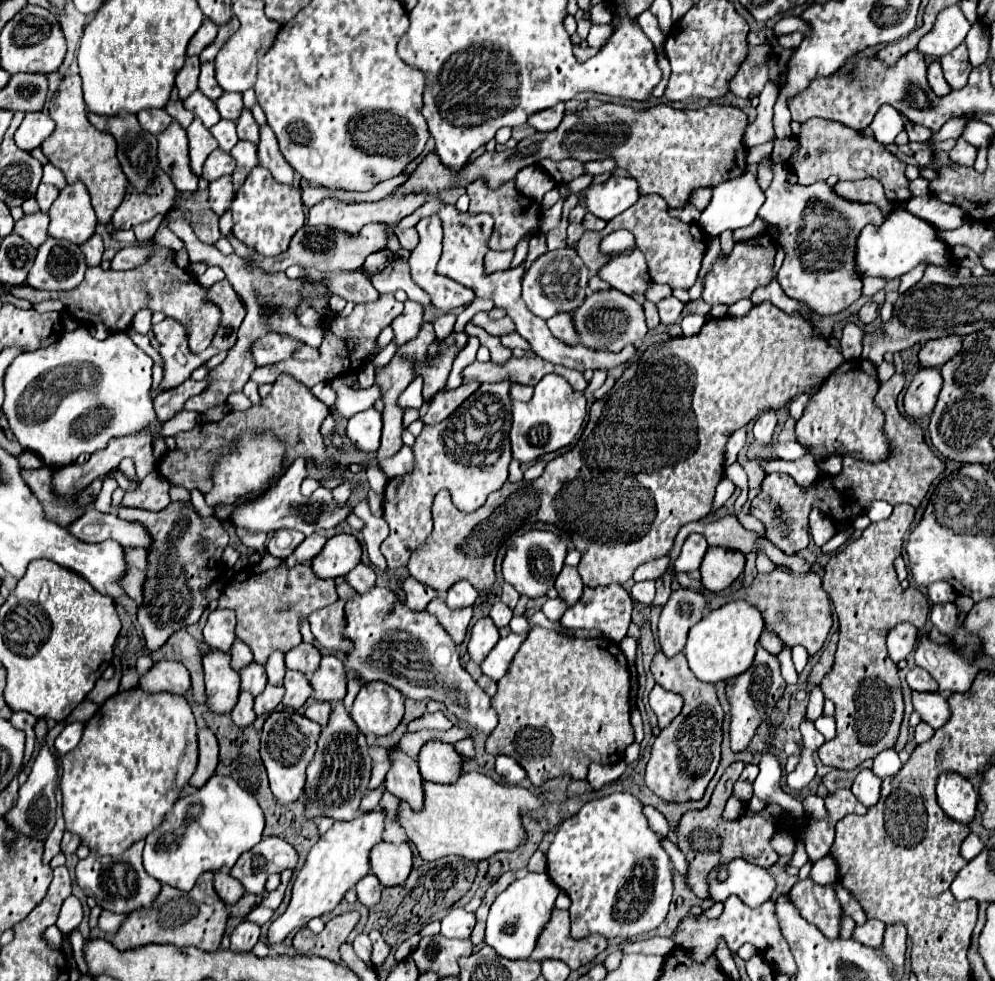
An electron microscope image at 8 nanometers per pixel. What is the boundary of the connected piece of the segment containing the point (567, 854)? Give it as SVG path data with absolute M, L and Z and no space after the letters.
M628 791L588 801L574 817L562 821L546 853L546 861L548 877L572 901L568 911L572 921L572 937L576 939L582 939L588 933L600 933L606 939L628 939L656 929L668 915L674 891L670 857L660 843L660 835L650 829L648 819L642 813L642 803Z

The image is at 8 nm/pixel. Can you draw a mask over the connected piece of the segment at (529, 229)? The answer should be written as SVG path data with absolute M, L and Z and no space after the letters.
M476 179L476 181L466 185L466 193L470 197L468 213L472 213L472 215L476 215L476 213L490 213L494 217L492 237L488 239L488 247L490 249L496 249L496 251L516 249L516 245L524 237L532 237L532 235L536 235L540 231L540 217L542 217L540 215L540 205L536 201L532 201L530 197L522 195L516 189L514 179L506 181L498 189L490 189L482 179Z

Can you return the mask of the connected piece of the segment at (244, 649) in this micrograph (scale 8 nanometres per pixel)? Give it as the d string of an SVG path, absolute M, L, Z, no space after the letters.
M240 639L234 641L234 645L230 649L230 657L232 657L230 665L232 665L234 671L240 671L242 667L246 667L246 665L252 663L252 651L250 651L250 647L244 641L240 641Z

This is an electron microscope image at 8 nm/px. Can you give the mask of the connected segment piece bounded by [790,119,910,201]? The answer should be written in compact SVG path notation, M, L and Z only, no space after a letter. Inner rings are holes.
M808 119L802 123L800 133L796 135L798 151L790 157L790 167L798 177L800 185L812 185L816 181L826 181L830 175L836 175L840 181L848 179L878 179L884 185L886 197L890 201L908 201L910 199L910 181L904 177L906 165L894 157L882 143L874 137L852 131L840 123L824 121L824 119ZM822 149L822 155L820 155Z

